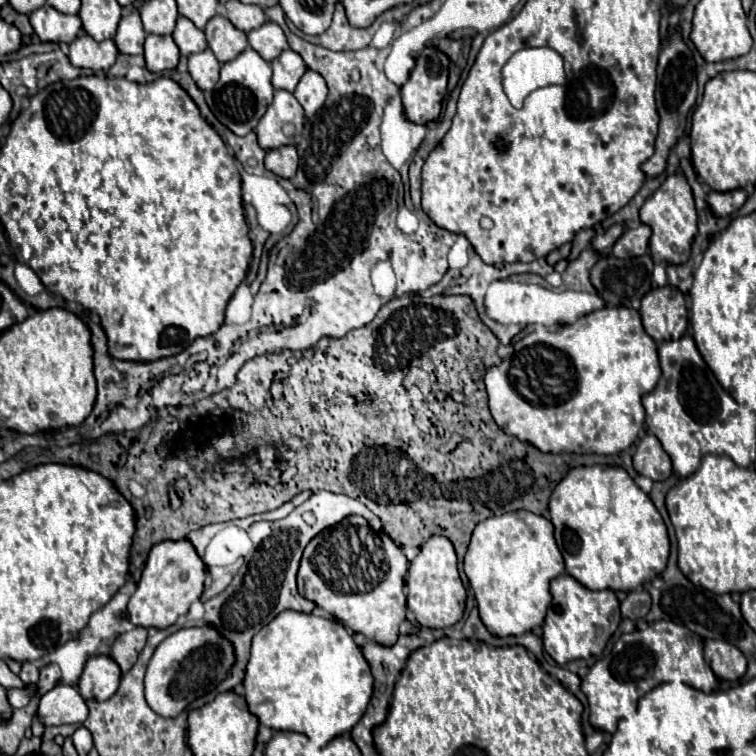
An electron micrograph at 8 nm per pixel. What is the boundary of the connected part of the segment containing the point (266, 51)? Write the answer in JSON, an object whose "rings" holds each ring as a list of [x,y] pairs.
{"rings":[[[265,22],[263,26],[251,30],[247,34],[249,38],[249,46],[267,62],[275,60],[283,50],[289,48],[283,30],[275,24],[275,22]]]}

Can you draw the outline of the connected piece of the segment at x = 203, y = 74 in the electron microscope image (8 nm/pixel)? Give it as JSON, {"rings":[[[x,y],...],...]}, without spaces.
{"rings":[[[209,48],[189,56],[189,74],[201,90],[211,90],[215,86],[219,80],[219,68],[221,64]]]}

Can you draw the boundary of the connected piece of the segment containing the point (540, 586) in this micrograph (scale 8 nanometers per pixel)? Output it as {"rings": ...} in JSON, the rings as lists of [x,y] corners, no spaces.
{"rings":[[[527,510],[507,512],[479,522],[465,552],[465,574],[475,592],[485,628],[497,636],[521,636],[541,626],[551,604],[549,582],[565,572],[553,538],[553,524]]]}

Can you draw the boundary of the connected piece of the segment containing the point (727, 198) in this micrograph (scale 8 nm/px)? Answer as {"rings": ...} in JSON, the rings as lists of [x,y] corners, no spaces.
{"rings":[[[731,190],[731,192],[709,192],[707,194],[707,204],[709,204],[713,216],[717,216],[717,218],[725,218],[725,216],[737,212],[745,200],[747,200],[747,194],[745,192],[735,194],[735,190]]]}

